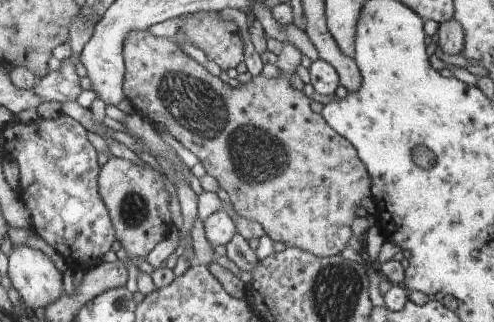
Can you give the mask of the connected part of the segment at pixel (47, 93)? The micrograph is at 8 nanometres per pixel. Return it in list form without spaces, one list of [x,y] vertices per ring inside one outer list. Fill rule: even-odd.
[[[70,56],[61,61],[60,69],[40,78],[33,90],[45,102],[75,101],[83,92],[80,78]]]

